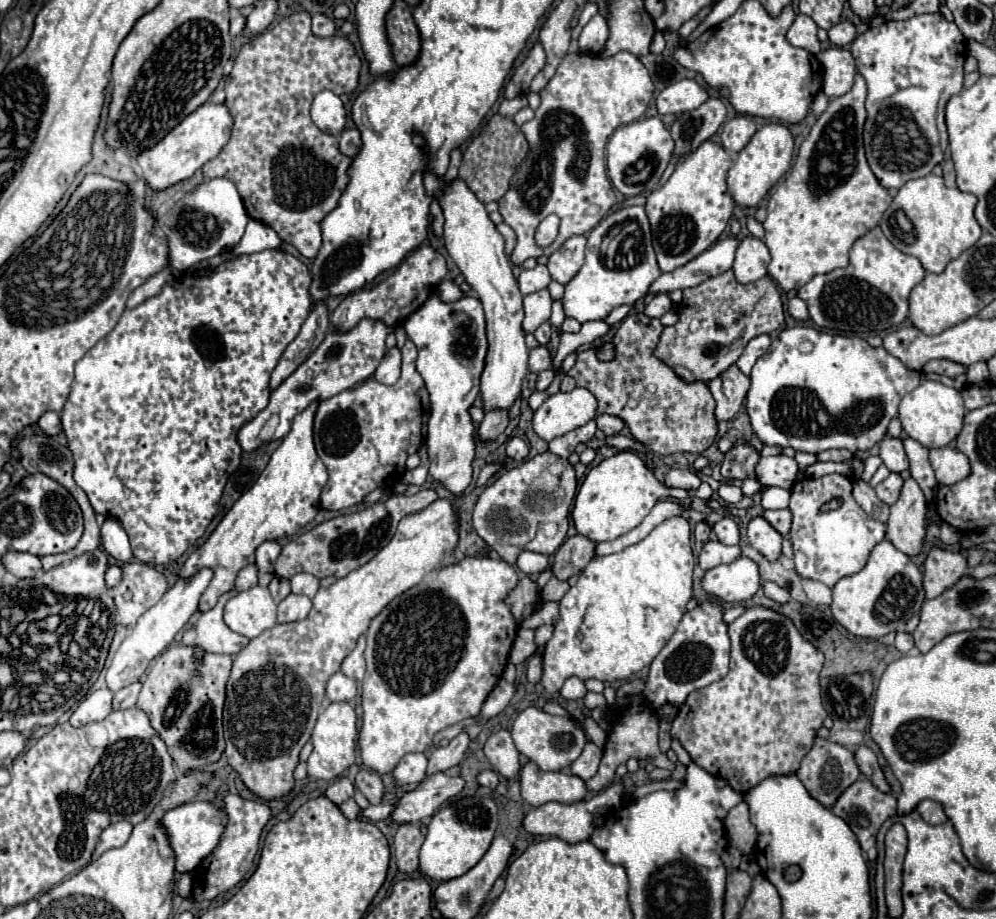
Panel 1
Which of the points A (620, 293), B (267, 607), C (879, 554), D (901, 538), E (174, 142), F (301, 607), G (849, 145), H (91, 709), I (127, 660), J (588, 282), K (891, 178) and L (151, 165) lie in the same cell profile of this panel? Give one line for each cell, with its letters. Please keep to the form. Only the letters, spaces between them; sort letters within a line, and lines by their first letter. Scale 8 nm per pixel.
A J
B
C
D
E L
F
G
H
I
K

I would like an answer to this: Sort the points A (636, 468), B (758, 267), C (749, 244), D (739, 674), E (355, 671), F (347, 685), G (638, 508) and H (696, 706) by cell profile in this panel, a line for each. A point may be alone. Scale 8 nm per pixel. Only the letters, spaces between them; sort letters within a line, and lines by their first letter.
A G
B C
D H
E
F

